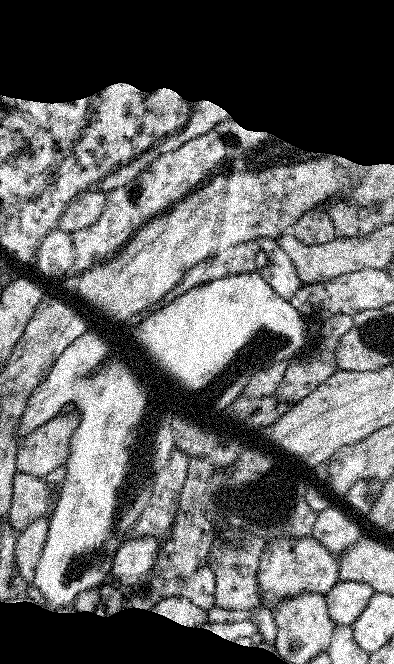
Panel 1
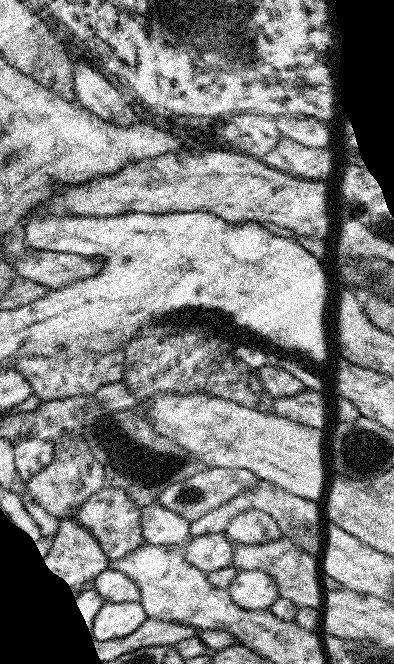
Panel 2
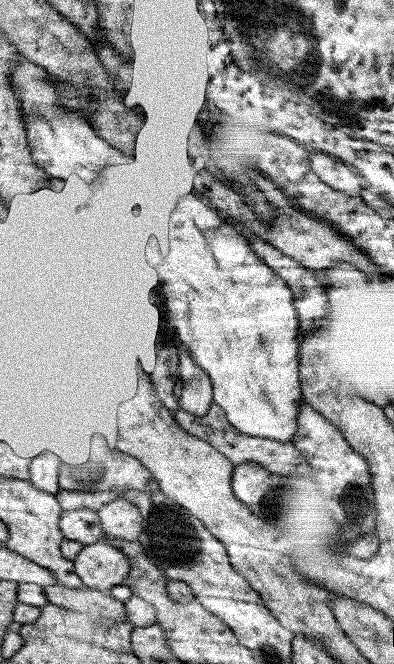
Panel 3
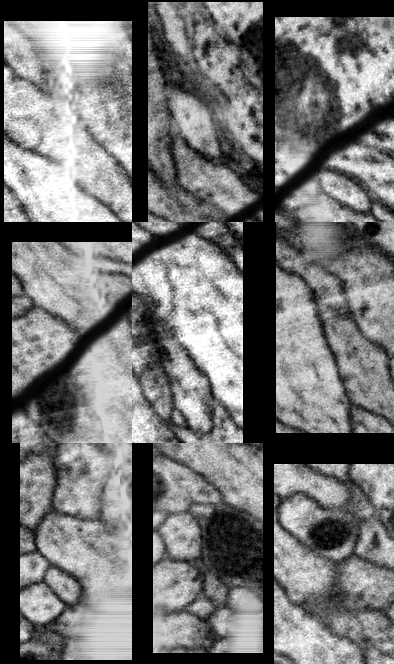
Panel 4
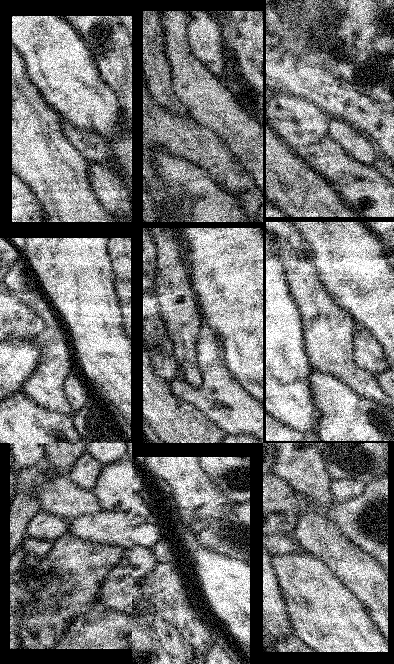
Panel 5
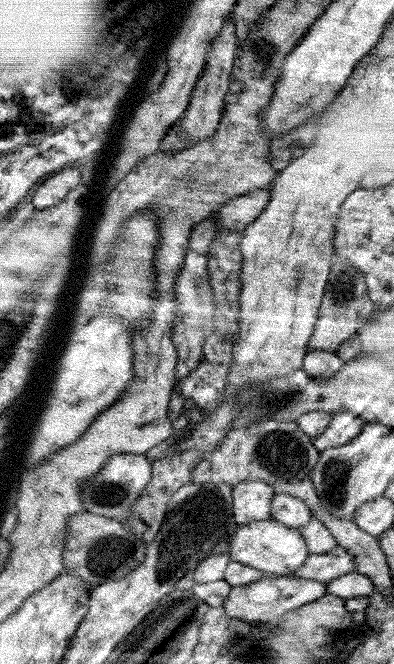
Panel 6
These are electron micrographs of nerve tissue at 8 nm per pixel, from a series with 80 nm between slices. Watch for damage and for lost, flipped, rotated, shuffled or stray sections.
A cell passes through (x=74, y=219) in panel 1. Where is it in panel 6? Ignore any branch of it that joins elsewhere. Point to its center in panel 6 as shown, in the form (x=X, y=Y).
(x=45, y=194)

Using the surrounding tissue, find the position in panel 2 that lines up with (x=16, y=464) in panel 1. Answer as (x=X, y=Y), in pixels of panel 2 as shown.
(x=12, y=255)

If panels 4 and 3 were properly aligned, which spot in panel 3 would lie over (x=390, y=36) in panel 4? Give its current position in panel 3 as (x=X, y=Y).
(x=384, y=3)

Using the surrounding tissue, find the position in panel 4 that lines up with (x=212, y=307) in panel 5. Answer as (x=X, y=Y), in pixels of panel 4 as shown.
(x=211, y=358)

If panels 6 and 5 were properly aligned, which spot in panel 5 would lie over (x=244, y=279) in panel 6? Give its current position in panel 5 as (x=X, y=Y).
(x=111, y=276)

